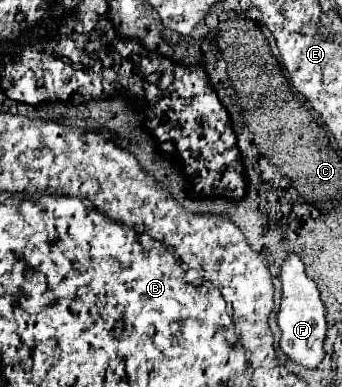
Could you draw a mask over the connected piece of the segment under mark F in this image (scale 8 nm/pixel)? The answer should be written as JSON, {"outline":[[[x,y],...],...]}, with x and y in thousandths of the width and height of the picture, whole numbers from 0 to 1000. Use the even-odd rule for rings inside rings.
{"outline":[[[854,649],[836,654],[825,690],[819,690],[819,726],[825,726],[825,778],[819,804],[807,814],[807,835],[825,855],[819,871],[819,902],[865,938],[918,953],[947,928],[942,881],[953,866],[953,824],[947,824],[947,788],[936,778],[936,757],[924,747],[924,731],[889,705],[889,680],[877,664]]]}

